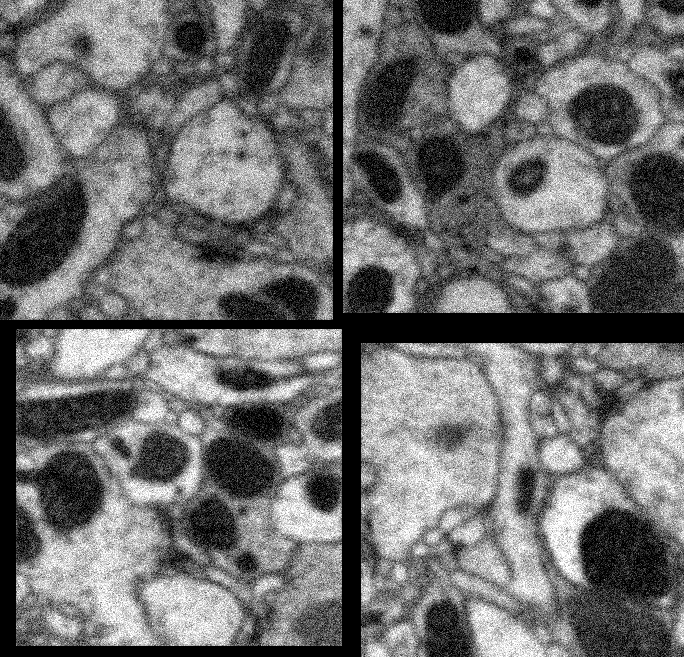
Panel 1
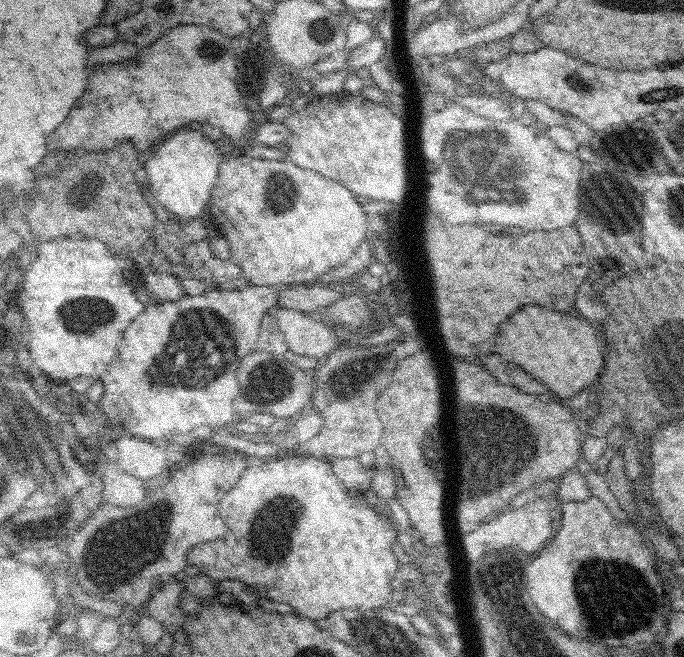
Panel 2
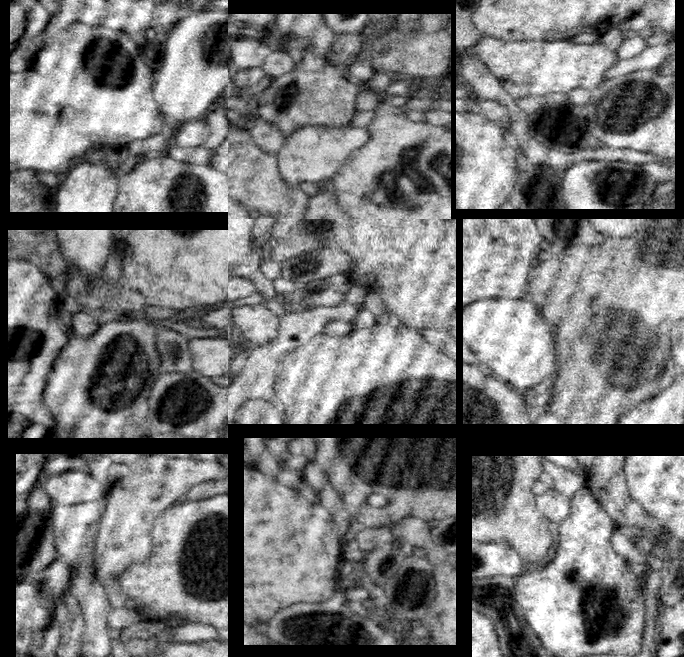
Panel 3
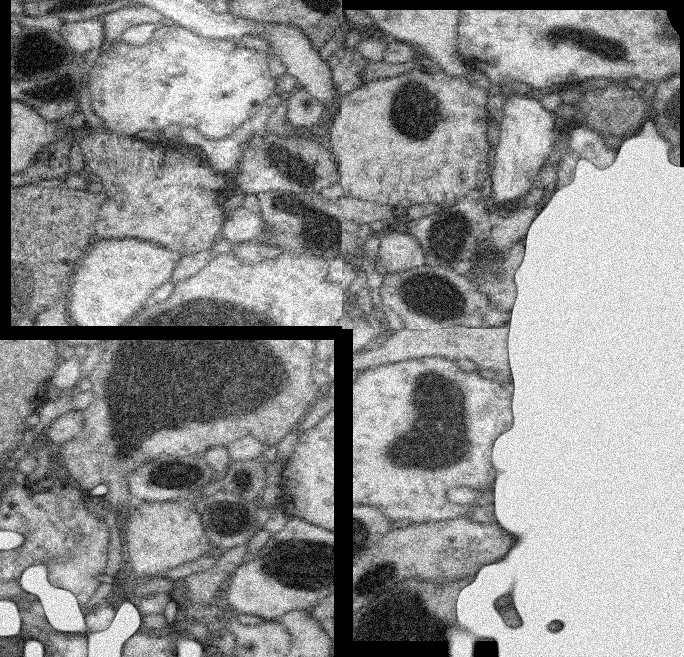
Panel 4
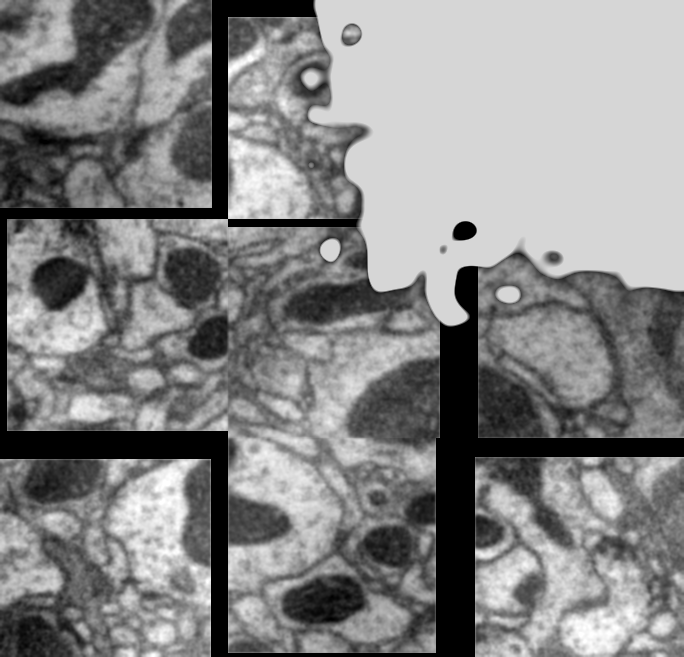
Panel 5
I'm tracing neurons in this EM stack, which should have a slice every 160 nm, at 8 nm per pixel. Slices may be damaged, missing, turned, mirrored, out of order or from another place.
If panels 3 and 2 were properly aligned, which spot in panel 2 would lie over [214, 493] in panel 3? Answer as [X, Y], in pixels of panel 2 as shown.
[285, 463]

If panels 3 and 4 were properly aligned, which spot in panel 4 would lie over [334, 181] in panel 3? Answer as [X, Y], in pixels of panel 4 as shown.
[268, 75]

